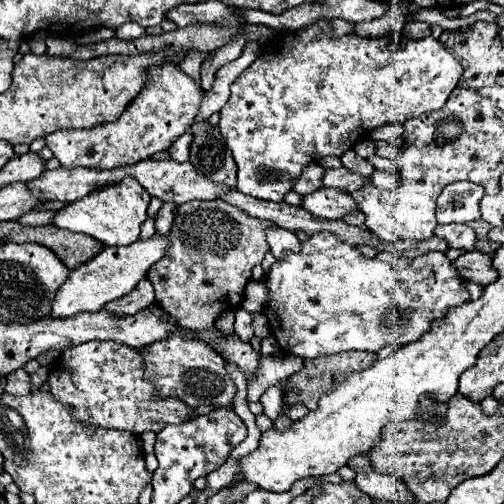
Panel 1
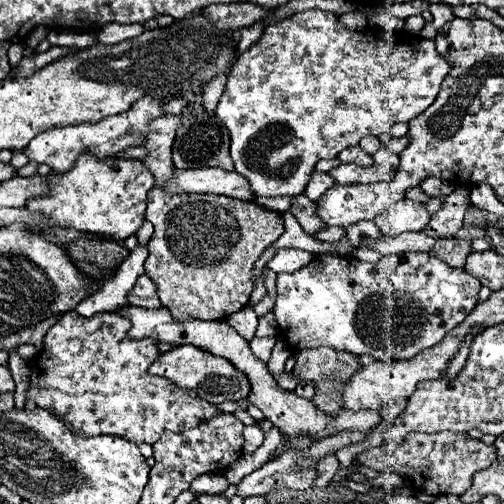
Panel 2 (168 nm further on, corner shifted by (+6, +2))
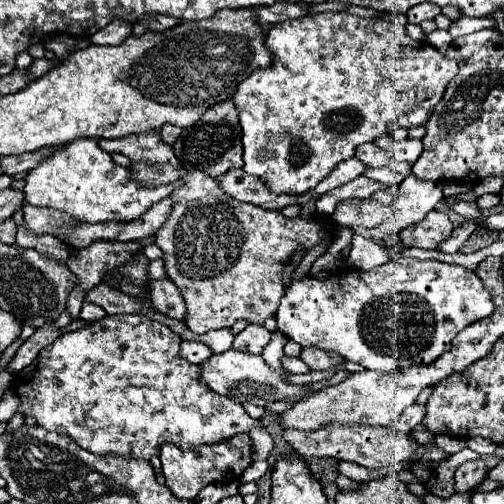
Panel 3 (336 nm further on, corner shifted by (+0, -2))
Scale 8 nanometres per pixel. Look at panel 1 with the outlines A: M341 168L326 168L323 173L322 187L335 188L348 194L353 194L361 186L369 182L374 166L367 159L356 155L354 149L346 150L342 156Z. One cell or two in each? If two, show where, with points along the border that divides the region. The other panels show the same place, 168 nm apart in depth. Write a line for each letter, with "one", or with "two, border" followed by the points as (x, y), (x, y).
A: two, border (343, 167), (356, 173), (369, 178)

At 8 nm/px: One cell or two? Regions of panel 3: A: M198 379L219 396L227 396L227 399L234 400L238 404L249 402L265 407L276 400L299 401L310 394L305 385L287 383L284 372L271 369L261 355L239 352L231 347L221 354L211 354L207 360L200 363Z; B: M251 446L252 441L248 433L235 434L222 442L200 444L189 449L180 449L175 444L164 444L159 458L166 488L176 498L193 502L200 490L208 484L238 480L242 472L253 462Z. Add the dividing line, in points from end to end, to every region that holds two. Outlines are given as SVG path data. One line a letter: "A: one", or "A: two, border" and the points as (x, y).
A: one
B: one

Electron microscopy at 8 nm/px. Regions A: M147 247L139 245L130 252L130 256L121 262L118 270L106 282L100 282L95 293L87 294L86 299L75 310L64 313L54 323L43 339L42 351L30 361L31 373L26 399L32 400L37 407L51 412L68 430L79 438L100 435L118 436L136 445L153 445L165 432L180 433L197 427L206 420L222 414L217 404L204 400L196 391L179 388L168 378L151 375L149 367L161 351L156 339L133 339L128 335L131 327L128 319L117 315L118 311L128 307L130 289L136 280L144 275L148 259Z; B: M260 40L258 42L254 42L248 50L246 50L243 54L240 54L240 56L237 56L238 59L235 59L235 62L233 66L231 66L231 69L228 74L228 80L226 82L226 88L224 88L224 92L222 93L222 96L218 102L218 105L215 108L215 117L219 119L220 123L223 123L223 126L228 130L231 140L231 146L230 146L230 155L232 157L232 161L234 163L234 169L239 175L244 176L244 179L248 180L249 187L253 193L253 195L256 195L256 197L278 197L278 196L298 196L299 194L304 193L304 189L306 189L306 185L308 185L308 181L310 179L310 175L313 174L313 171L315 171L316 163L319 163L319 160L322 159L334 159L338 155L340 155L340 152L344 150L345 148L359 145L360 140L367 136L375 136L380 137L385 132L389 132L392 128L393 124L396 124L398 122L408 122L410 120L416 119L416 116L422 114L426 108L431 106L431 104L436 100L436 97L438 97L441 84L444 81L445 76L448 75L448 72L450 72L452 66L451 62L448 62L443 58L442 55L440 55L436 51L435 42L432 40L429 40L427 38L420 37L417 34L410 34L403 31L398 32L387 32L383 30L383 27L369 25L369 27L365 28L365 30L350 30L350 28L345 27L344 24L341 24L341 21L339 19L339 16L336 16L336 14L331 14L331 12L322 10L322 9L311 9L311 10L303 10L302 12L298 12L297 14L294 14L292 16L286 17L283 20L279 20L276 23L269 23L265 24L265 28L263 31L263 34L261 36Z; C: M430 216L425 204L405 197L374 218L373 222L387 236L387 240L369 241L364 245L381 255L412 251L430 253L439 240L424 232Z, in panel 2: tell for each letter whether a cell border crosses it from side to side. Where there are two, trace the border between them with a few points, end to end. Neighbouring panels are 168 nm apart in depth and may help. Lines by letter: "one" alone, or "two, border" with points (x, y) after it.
A: two, border (74, 311), (86, 317), (106, 311), (116, 313)
B: one
C: two, border (423, 231), (406, 231), (387, 238)

